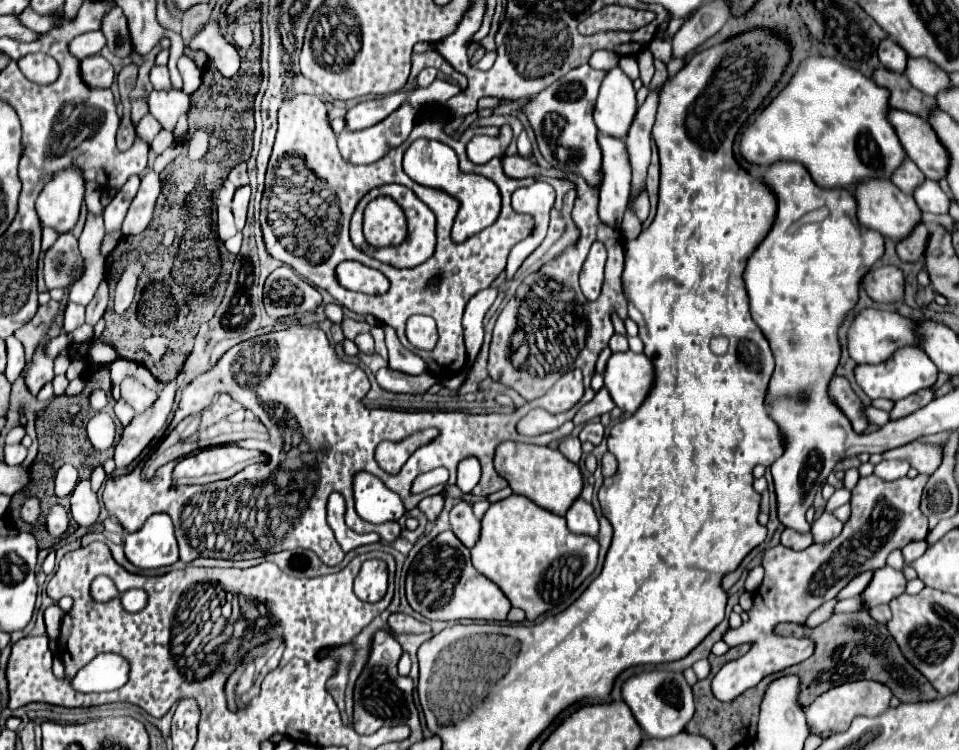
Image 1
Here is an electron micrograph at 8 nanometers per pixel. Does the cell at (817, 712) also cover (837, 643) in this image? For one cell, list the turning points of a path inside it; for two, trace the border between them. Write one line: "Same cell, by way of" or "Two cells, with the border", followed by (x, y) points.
Two cells, with the border (806, 707), (809, 707), (809, 704), (817, 696), (824, 694), (829, 688), (857, 680), (880, 682), (888, 686), (891, 692)

